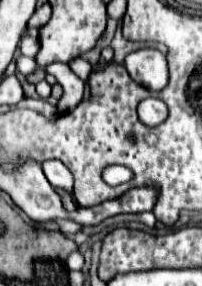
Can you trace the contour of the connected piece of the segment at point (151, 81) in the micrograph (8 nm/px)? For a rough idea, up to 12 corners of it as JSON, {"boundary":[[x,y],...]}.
{"boundary":[[157,49],[125,57],[131,79],[149,91],[169,83],[167,57]]}

